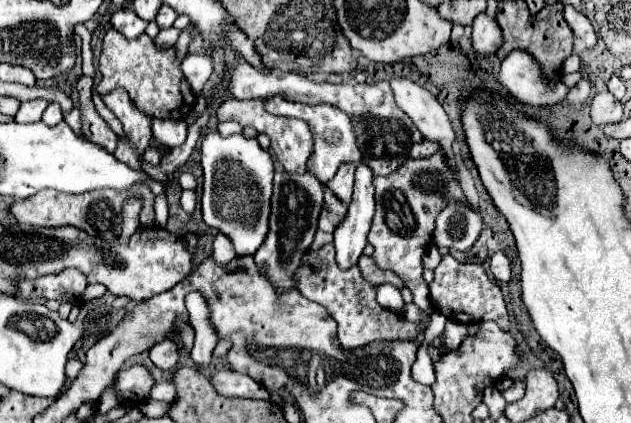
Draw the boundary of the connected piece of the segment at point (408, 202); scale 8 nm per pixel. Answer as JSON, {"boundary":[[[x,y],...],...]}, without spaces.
{"boundary":[[[442,151],[426,159],[410,159],[386,177],[374,177],[374,187],[376,187],[376,213],[372,219],[372,229],[368,233],[368,241],[374,245],[372,257],[380,269],[390,269],[404,281],[404,285],[414,295],[416,307],[424,315],[432,315],[434,309],[430,303],[428,285],[422,279],[422,255],[432,239],[434,219],[440,213],[446,199],[464,201],[466,197],[458,181],[454,181],[450,171],[446,169]]]}

